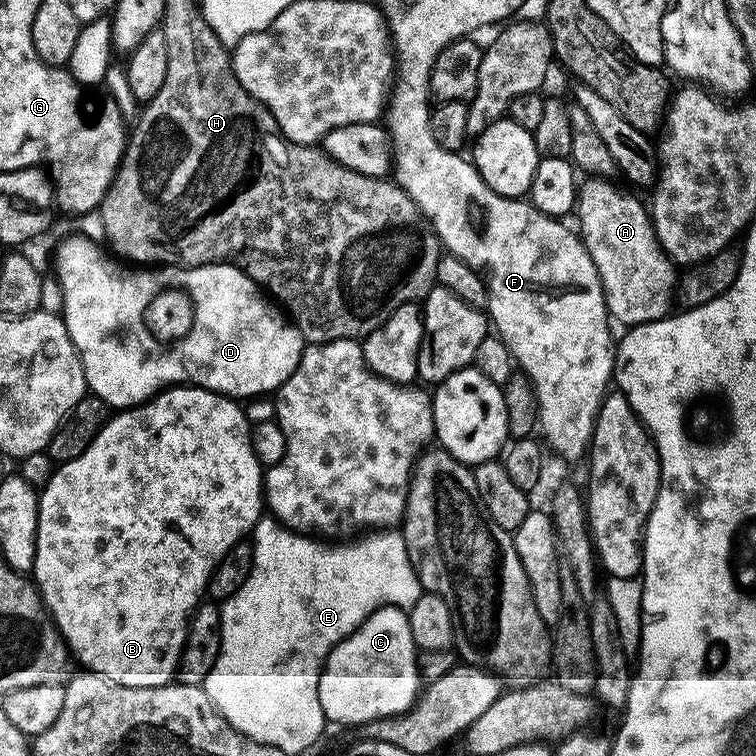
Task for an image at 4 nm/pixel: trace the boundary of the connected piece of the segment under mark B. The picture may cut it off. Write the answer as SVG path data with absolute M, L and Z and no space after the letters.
M169 386L163 389L155 398L149 399L143 404L137 404L136 407L127 410L117 411L109 419L108 423L105 424L103 430L89 442L88 449L82 455L59 465L39 493L40 509L38 510L38 526L36 527L36 557L34 558L32 572L34 573L34 583L40 593L40 599L44 601L44 606L48 610L48 615L52 617L52 622L55 624L56 629L64 637L64 643L67 644L68 651L74 657L75 663L77 660L78 663L84 664L80 666L83 666L87 671L97 672L114 682L118 682L122 686L130 686L131 688L163 688L165 684L173 683L180 666L180 651L184 648L184 637L188 630L190 617L197 611L198 605L205 595L208 580L212 577L212 571L216 569L218 562L222 562L222 558L235 544L241 543L247 537L244 536L247 532L249 535L255 529L262 513L265 511L266 497L262 491L264 477L265 473L262 471L262 465L258 462L258 458L252 449L250 421L245 416L243 407L235 399L219 392L209 392L206 388L195 386Z

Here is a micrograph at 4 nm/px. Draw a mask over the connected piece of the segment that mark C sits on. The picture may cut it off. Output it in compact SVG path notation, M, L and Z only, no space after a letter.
M380 608L372 612L324 659L318 682L318 702L322 702L325 721L336 724L363 726L372 720L385 720L388 716L407 713L417 703L422 692L422 677L418 663L418 649L410 634L408 613L403 608Z

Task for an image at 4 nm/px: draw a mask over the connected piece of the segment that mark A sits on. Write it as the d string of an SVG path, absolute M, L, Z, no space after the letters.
M588 178L578 188L578 199L575 211L581 212L580 228L578 235L584 242L584 249L590 254L594 266L600 275L600 281L604 287L604 301L608 307L609 317L617 325L635 326L648 324L652 320L663 320L669 315L668 308L674 304L674 293L678 288L678 276L676 280L677 265L668 259L664 253L664 247L657 238L652 228L652 218L649 209L636 196L623 192L616 184L608 180L596 180L600 178Z

